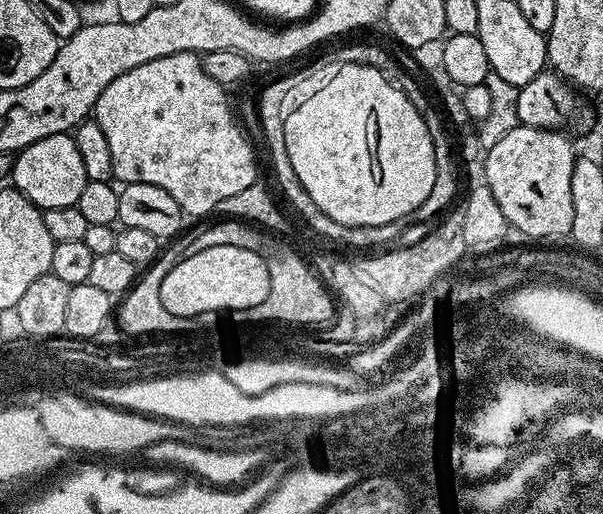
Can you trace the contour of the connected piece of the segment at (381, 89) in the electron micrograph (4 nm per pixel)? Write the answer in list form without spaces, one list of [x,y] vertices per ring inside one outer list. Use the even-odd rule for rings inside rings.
[[[350,64],[306,104],[286,116],[285,142],[294,174],[326,216],[344,226],[386,225],[407,219],[430,196],[436,179],[436,157],[424,118],[412,101],[372,66]]]

